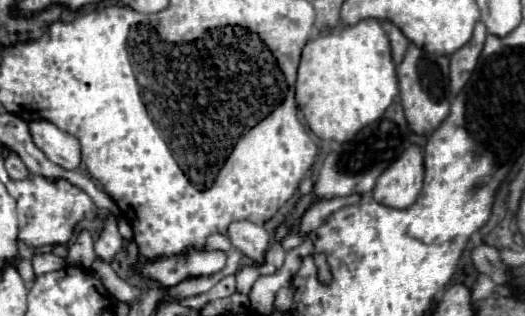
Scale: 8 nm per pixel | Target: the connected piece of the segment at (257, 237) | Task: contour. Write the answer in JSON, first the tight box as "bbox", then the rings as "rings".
{"bbox":[229,222,271,266],"rings":[[[233,222],[229,226],[229,238],[231,244],[247,258],[251,258],[255,264],[261,266],[265,262],[265,254],[271,244],[269,230],[253,222]]]}

